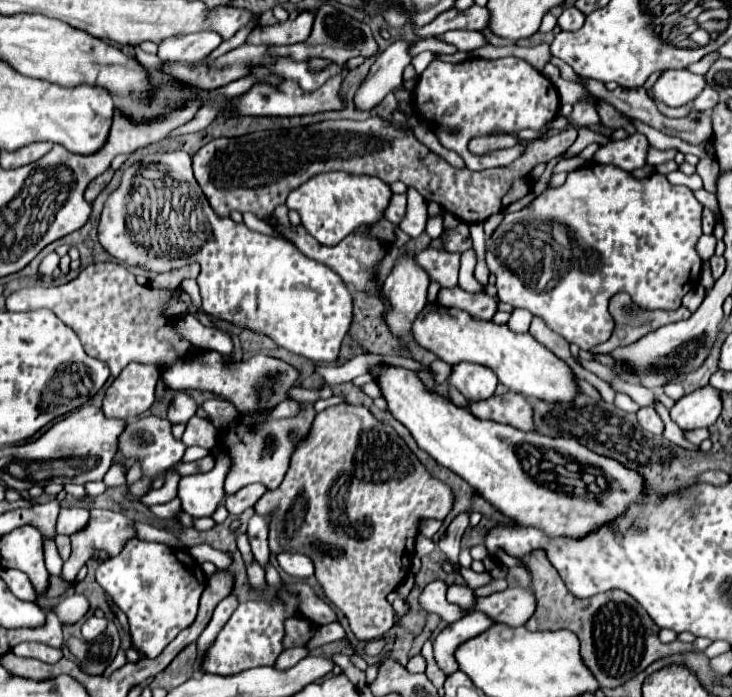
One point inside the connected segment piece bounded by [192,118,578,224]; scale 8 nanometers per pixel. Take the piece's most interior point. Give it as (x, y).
(254, 173)

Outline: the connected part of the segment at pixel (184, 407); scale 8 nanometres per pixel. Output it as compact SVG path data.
M178 394L178 396L172 400L170 408L168 408L168 420L170 420L172 424L186 424L186 422L190 420L190 416L194 416L196 408L198 408L198 406L196 406L196 402L194 402L190 396Z

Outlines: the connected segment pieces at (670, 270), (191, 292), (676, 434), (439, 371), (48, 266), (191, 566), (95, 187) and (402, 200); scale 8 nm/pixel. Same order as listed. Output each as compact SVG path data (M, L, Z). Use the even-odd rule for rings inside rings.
M596 164L596 166L578 168L578 170L568 174L568 180L562 186L558 186L558 188L548 186L526 208L522 208L518 212L512 212L512 214L506 214L504 220L500 222L500 226L486 240L486 262L488 262L490 272L496 276L498 298L502 302L512 304L514 308L524 308L524 310L532 312L534 316L542 318L550 330L554 330L556 334L566 338L570 344L578 344L582 350L590 350L590 348L606 342L610 338L610 334L614 332L614 318L608 312L608 302L618 292L630 294L632 302L638 304L642 310L678 310L680 308L680 302L682 302L682 296L684 296L684 286L686 286L686 292L690 292L696 286L696 282L700 278L700 270L702 270L702 260L694 250L694 242L702 236L702 228L700 228L702 208L704 206L694 198L690 188L672 186L668 182L668 178L664 174L658 174L658 172L644 178L644 180L636 180L628 172L620 170L618 166L610 166L610 164ZM564 226L568 230L568 236L564 238L566 244L558 242L564 236Z
M185 279L182 282L183 289L185 292L192 298L192 302L196 308L198 308L198 312L202 312L202 301L200 296L200 291L196 280L194 279Z
M656 400L656 406L654 406L654 408L656 408L656 412L660 414L660 418L662 418L662 422L664 422L664 438L687 450L696 450L699 448L698 446L692 445L684 438L682 430L678 428L677 424L672 422L672 418L670 418L670 414L668 414L668 410L664 408L662 402Z
M434 360L434 362L430 364L430 372L432 372L432 378L434 378L436 384L446 384L446 376L450 374L448 370L450 370L448 364L442 362L442 360Z
M52 252L52 254L48 254L48 256L40 262L38 272L40 272L40 274L44 274L44 276L52 276L52 272L54 272L54 270L56 270L56 266L58 266L58 262L60 262L58 254L56 254L56 252Z
M130 540L118 556L110 556L98 566L96 582L128 616L132 644L148 658L156 658L180 630L194 622L206 576L200 564L184 550L158 542Z
M108 168L106 170L106 174L102 174L102 176L98 176L98 178L94 178L90 184L88 184L88 188L86 188L86 194L84 194L84 198L86 200L90 200L90 198L96 198L106 186L108 186L108 182L112 180L112 176L114 176L114 170L112 168Z
M396 194L392 198L392 202L390 202L390 206L388 206L384 216L386 216L386 220L390 220L394 224L400 224L404 220L404 216L406 216L406 196L404 194Z

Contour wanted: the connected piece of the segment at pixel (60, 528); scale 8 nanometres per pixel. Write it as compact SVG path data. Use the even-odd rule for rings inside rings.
M62 508L60 514L58 514L56 532L70 536L72 532L80 530L82 526L86 526L88 516L90 516L90 514L88 514L88 510L84 510L84 508Z

